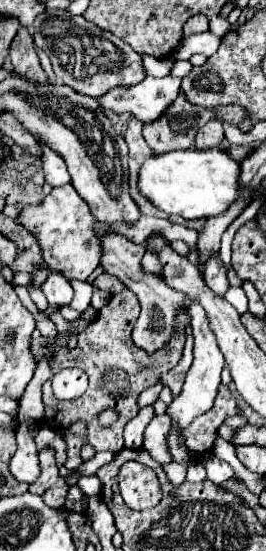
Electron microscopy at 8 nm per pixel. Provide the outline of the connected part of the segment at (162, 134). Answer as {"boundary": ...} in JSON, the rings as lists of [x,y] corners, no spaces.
{"boundary":[[[181,92],[177,96],[177,100],[173,102],[173,106],[169,106],[169,110],[165,110],[165,114],[161,114],[161,118],[157,118],[157,122],[149,122],[149,124],[143,124],[143,136],[147,140],[147,144],[151,146],[151,150],[155,154],[165,154],[165,152],[173,152],[173,150],[185,150],[185,148],[191,148],[193,146],[193,140],[195,140],[195,134],[199,132],[199,128],[209,122],[209,120],[221,120],[221,122],[227,122],[235,128],[241,126],[241,122],[245,122],[247,118],[247,110],[241,108],[241,106],[219,106],[219,108],[201,108],[201,106],[193,106],[191,102],[187,102],[185,98],[185,92]]]}

